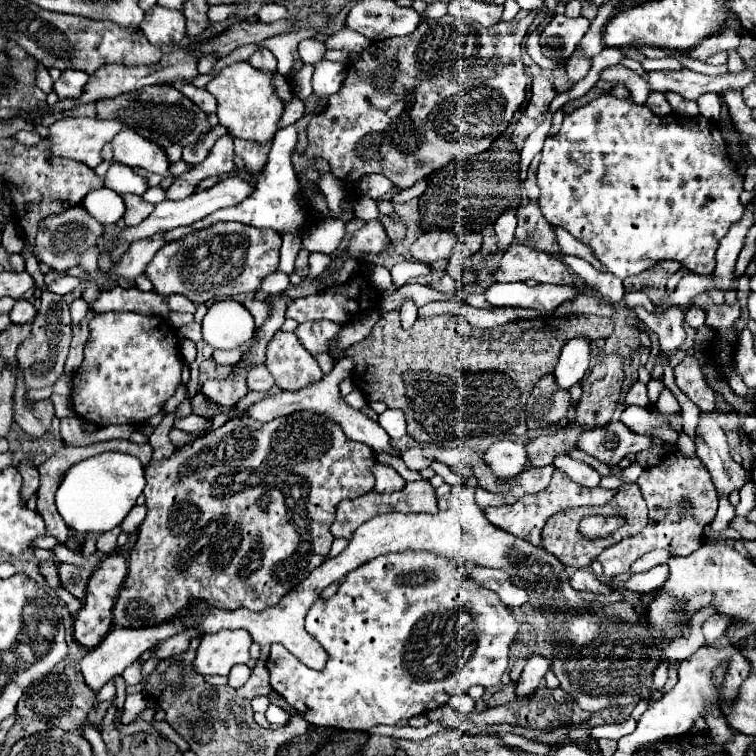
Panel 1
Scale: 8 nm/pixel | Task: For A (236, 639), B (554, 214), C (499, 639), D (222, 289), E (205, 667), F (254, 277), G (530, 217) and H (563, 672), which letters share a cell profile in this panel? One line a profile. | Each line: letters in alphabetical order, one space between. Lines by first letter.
A E
B
C
D F
G
H

